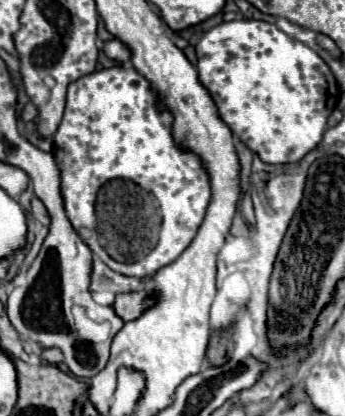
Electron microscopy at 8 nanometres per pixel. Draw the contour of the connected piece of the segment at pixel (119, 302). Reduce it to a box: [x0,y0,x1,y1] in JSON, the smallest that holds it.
[113,289,155,321]

